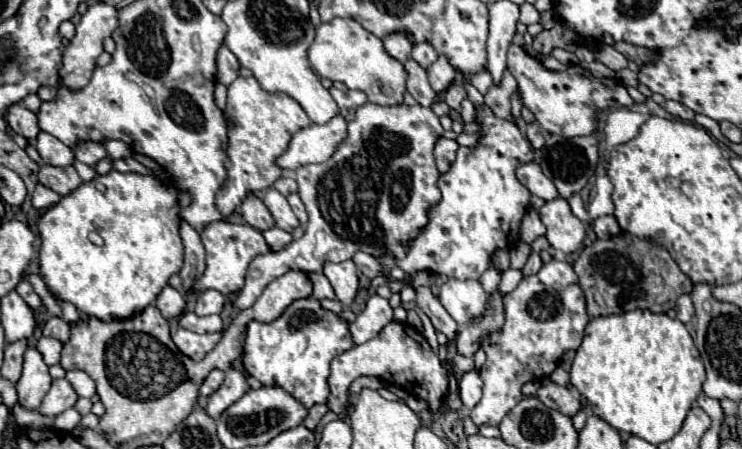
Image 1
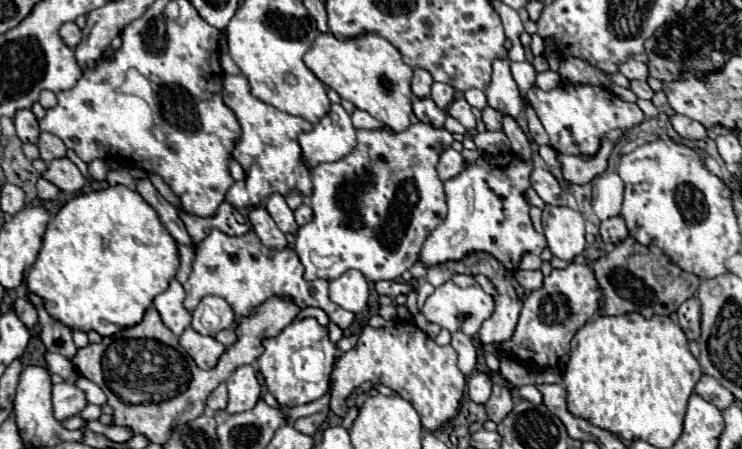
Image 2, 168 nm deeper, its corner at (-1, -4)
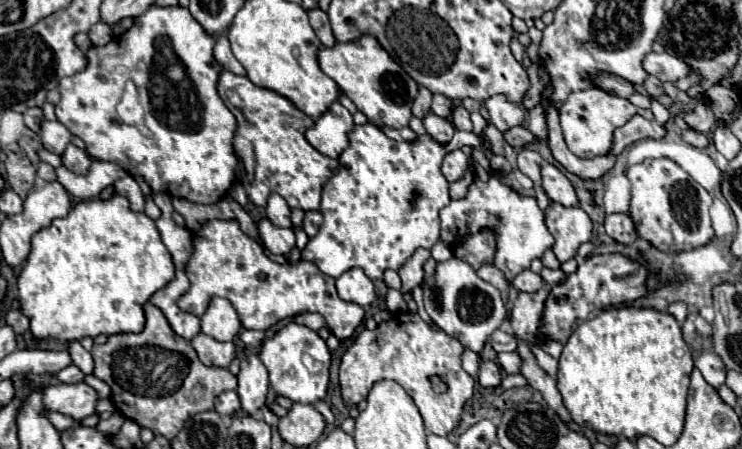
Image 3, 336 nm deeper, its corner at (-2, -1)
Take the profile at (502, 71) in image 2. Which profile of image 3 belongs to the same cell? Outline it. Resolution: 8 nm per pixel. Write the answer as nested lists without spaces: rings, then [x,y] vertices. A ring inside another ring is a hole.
[[[495,95],[489,101],[485,101],[485,107],[491,115],[489,123],[495,125],[501,133],[523,123],[523,109],[519,105],[505,101],[505,97],[501,97],[501,95]]]

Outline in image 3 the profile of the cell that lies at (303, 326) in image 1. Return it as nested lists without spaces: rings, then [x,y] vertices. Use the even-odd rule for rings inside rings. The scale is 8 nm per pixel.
[[[287,323],[281,331],[275,333],[275,337],[265,341],[259,357],[269,371],[271,387],[279,395],[295,403],[313,403],[325,397],[329,385],[331,355],[325,341],[315,331],[297,323]]]

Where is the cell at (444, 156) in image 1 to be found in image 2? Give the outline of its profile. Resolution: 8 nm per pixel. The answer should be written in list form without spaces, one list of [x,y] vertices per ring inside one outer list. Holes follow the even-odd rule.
[[[448,148],[440,154],[440,162],[438,162],[438,176],[442,182],[446,182],[448,178],[456,176],[460,170],[464,168],[464,158],[460,152],[456,152],[454,148]]]

